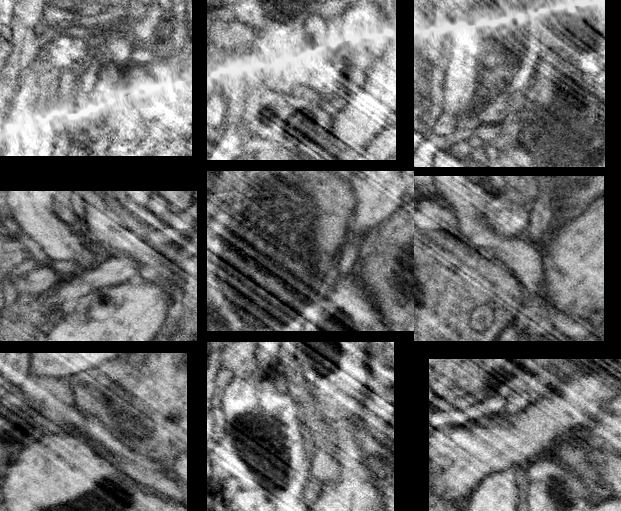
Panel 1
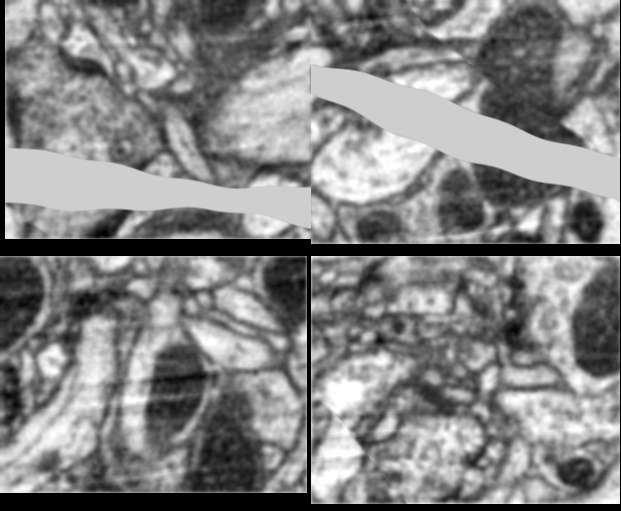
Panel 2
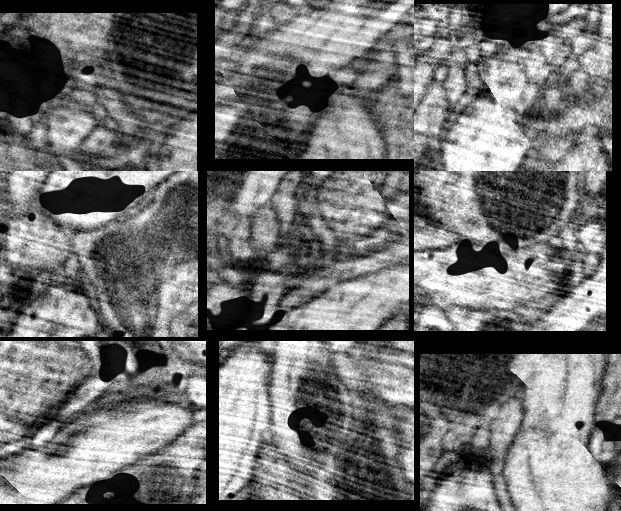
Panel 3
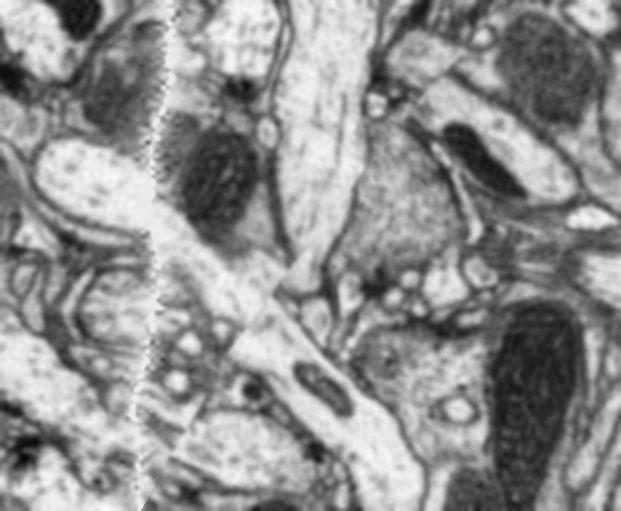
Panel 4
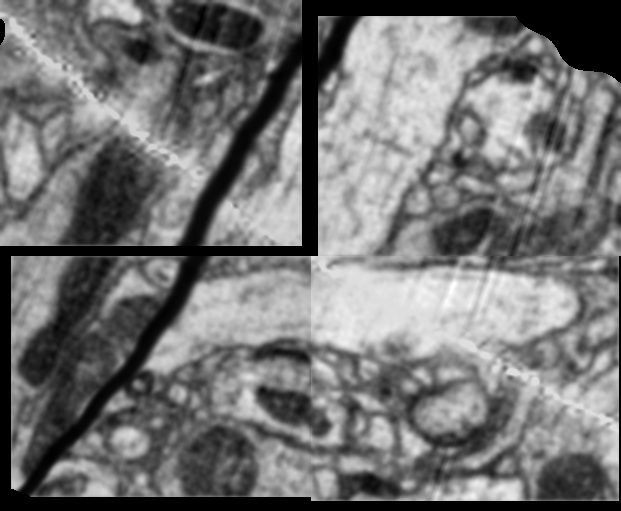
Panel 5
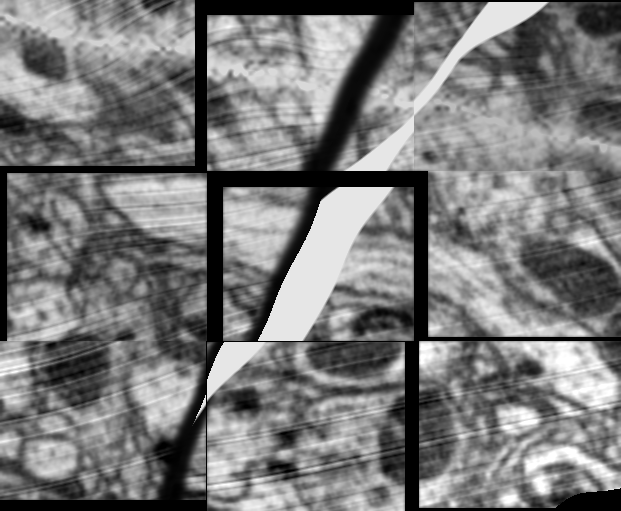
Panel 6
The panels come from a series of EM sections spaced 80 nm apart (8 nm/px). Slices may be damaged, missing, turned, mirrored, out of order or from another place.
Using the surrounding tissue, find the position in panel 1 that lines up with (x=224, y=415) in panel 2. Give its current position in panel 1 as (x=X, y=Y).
(x=557, y=48)

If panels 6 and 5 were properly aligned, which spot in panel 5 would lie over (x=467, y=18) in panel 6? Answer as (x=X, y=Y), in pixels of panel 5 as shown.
(x=237, y=92)

